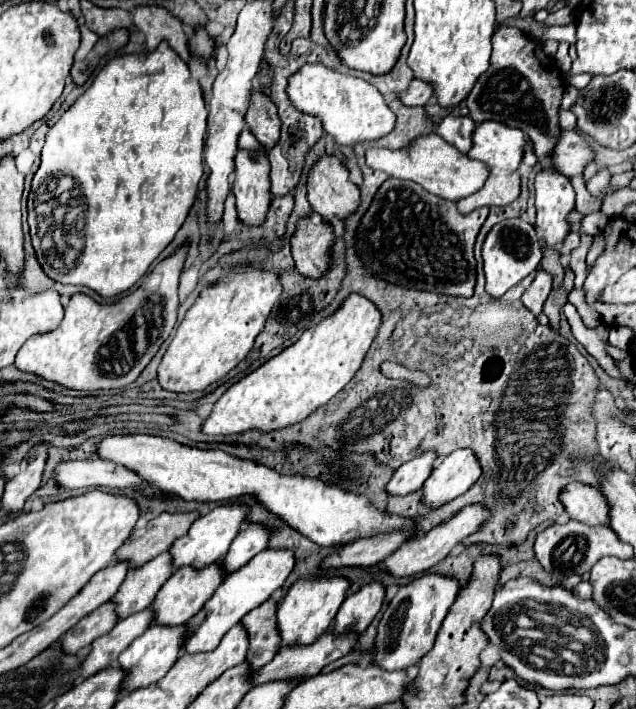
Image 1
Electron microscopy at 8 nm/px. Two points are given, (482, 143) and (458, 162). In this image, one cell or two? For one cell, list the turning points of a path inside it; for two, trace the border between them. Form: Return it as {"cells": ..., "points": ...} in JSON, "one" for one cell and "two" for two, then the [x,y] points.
{"cells":"two","points":[[457,203],[459,200],[481,190],[490,174],[488,164],[474,158],[469,158],[468,153]]}

